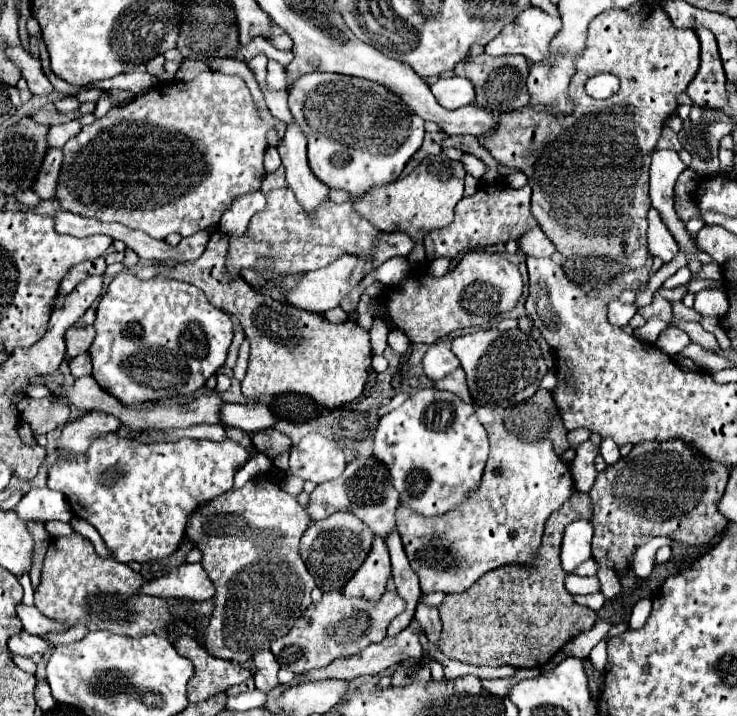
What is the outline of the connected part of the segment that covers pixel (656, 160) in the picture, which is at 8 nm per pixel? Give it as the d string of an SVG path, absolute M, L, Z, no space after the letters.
M657 149L651 159L651 203L653 207L661 213L661 219L669 233L675 237L679 249L687 255L687 267L691 269L691 275L697 279L701 271L701 261L697 259L697 249L695 241L685 229L685 223L677 217L673 209L673 187L677 177L683 173L685 163L679 159L677 151L667 151L667 149Z

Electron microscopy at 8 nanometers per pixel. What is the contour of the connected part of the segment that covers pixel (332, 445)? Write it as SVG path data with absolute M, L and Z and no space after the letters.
M307 435L291 447L289 467L303 481L325 483L341 475L345 469L345 453L333 439Z

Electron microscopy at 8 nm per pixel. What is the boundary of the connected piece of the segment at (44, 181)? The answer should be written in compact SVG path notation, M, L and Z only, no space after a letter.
M51 147L45 155L43 167L37 175L35 185L33 185L34 192L42 200L54 200L55 189L57 189L57 181L59 181L59 171L63 165L63 149Z

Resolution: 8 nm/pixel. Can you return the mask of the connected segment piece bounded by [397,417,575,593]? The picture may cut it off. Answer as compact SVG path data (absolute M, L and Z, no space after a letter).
M495 417L495 421L485 429L489 433L491 453L483 479L475 491L467 493L467 501L463 501L455 511L447 511L447 515L437 515L433 519L415 515L411 507L397 507L397 531L401 533L411 569L419 575L423 593L463 593L491 569L509 563L533 563L549 515L557 511L575 491L569 465L553 451L551 441L521 441L517 435L505 429L501 417Z

